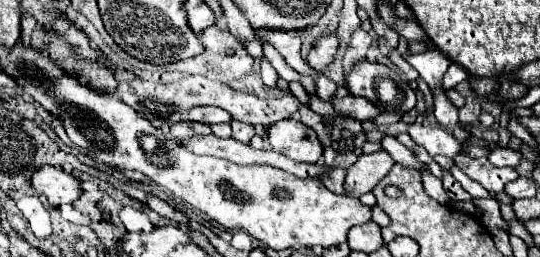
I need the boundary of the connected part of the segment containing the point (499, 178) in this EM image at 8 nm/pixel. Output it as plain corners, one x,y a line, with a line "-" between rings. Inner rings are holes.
459,154
455,158
455,164
461,166
461,170
473,178
475,182
479,182
485,190
489,192
503,192
505,184
511,182
511,180
517,180
517,172
515,168
497,168
493,166
485,156
483,158
469,158
465,154

